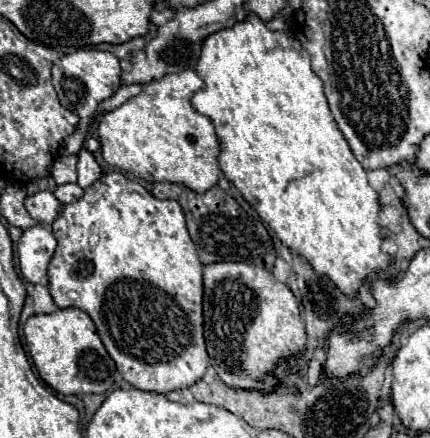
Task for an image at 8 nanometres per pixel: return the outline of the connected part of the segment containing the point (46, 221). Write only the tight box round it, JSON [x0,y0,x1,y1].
[24,191,60,225]

